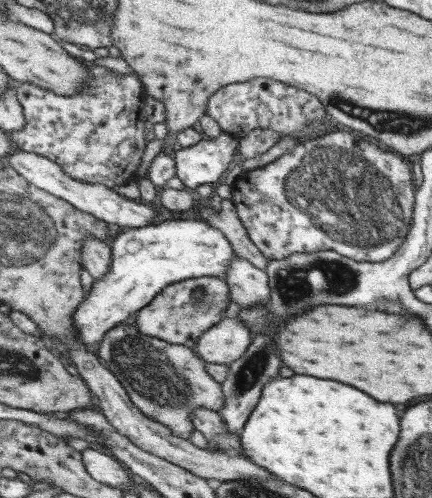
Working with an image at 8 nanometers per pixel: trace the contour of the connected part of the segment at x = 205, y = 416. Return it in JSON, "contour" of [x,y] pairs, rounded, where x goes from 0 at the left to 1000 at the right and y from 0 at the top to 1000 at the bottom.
{"contour":[[[454,819],[449,833],[442,837],[451,861],[463,865],[481,886],[500,890],[500,904],[514,906],[516,902],[532,904],[525,900],[542,900],[544,914],[565,914],[556,904],[556,888],[551,886],[551,871],[539,880],[528,878],[532,865],[525,865],[521,855],[519,839],[509,829],[486,819]]]}

